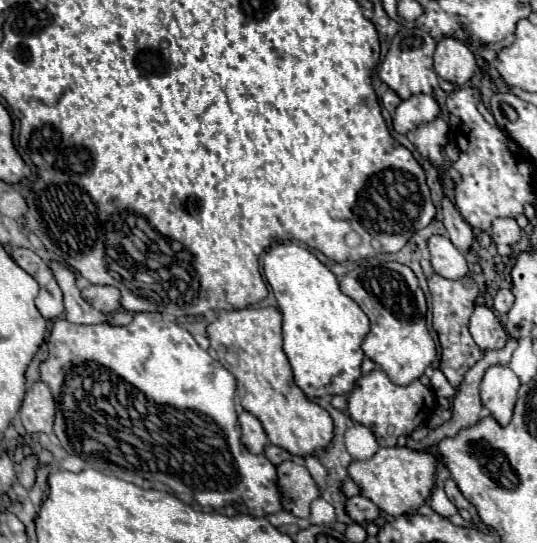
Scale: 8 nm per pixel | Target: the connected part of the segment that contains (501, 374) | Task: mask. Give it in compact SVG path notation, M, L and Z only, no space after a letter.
M490 366L480 384L482 404L490 410L490 416L506 426L512 420L512 410L516 404L520 380L508 366Z

